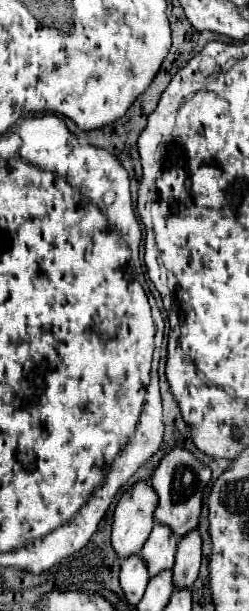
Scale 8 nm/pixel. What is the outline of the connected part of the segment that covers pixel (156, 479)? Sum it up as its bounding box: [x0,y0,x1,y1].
[152,447,212,537]

